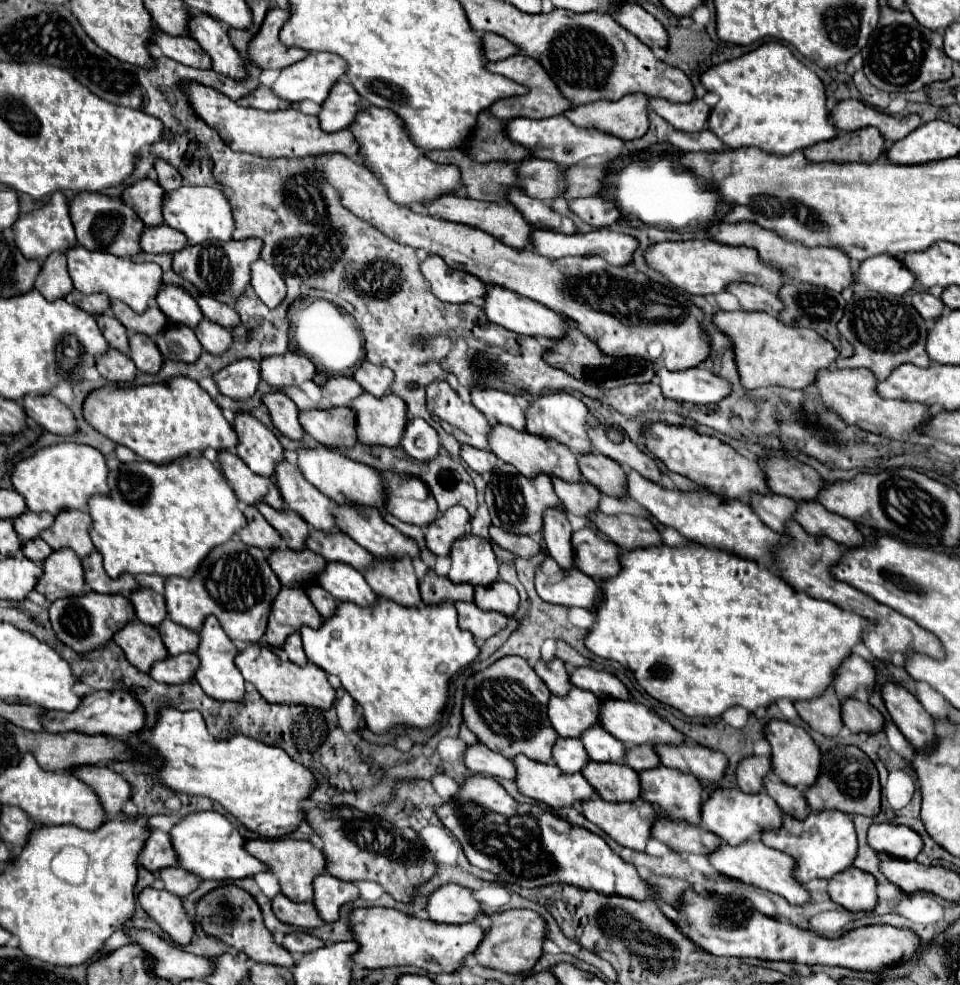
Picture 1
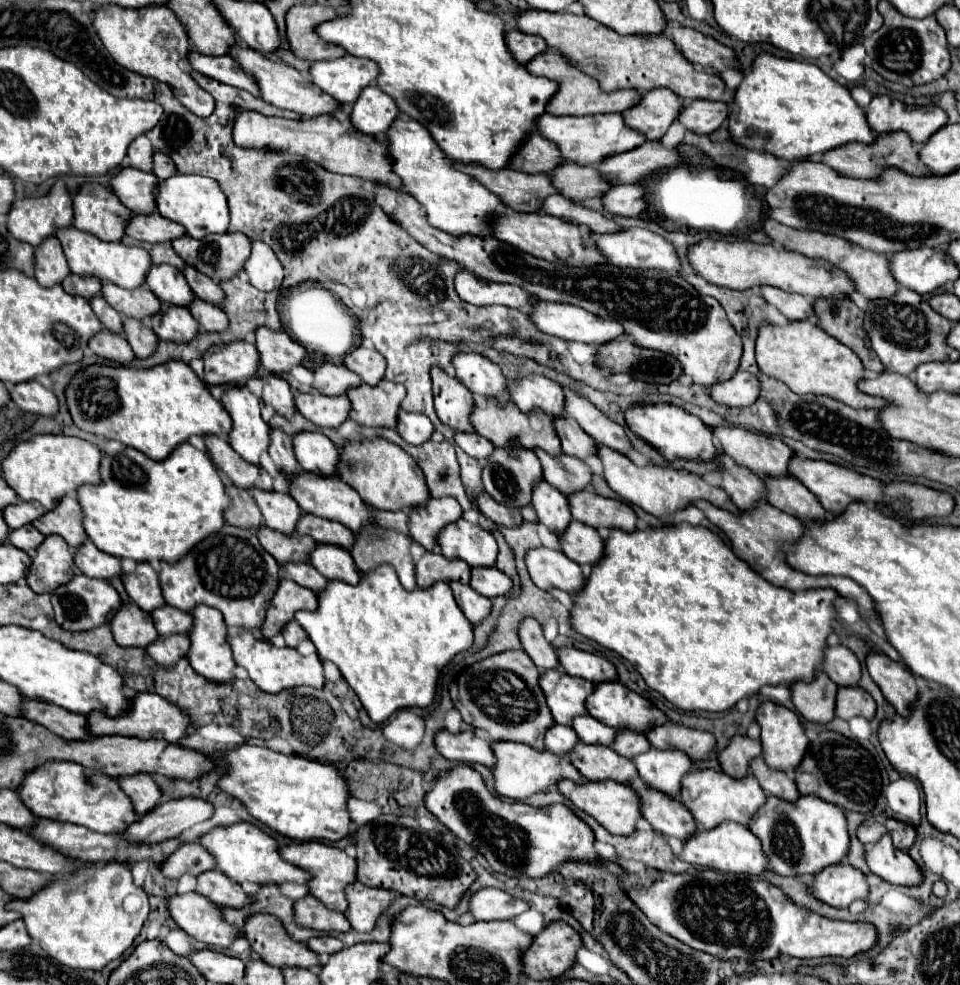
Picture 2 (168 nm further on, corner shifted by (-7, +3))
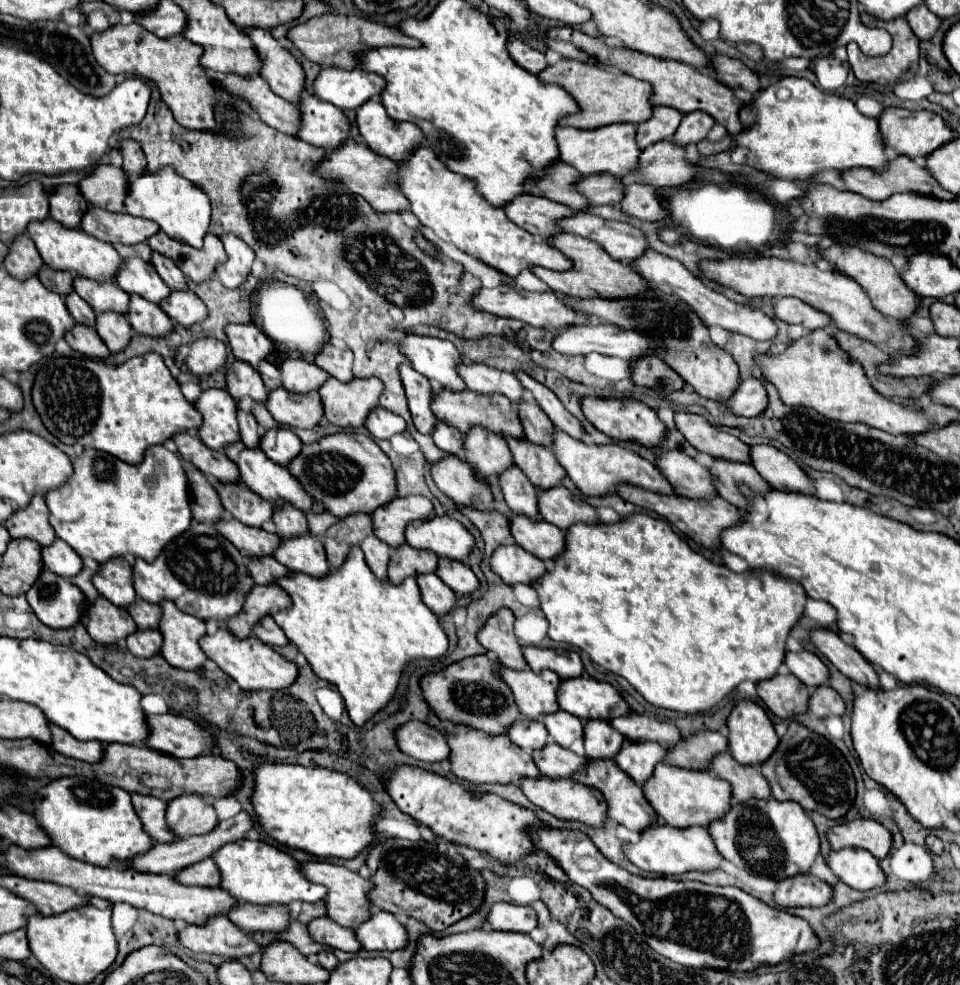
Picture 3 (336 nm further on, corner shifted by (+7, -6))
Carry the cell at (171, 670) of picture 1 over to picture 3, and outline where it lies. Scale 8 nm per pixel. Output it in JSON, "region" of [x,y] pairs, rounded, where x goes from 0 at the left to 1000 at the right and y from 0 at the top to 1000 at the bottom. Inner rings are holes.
{"region":[[[144,639],[142,643],[131,647],[133,659],[142,667],[158,667],[167,661],[169,653],[169,643],[165,639]]]}

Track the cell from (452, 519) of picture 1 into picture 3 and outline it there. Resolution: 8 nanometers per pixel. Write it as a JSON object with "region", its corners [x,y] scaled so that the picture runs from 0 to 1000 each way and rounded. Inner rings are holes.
{"region":[[[440,503],[429,505],[410,505],[404,513],[388,519],[388,537],[406,555],[417,555],[421,551],[421,535],[440,525],[452,521],[450,511]]]}

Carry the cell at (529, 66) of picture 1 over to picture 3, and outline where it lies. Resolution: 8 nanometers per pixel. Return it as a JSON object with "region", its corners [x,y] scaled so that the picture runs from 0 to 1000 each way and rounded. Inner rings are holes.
{"region":[[[583,60],[579,66],[573,66],[563,76],[565,84],[579,84],[588,88],[604,107],[604,115],[588,119],[585,127],[600,129],[600,131],[623,131],[638,125],[671,125],[679,119],[679,86],[656,78],[648,72],[638,72],[621,66],[608,66],[606,62]]]}

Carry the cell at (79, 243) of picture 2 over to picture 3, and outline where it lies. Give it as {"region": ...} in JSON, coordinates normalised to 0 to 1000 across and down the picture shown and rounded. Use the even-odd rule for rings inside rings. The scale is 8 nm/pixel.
{"region":[[[52,220],[48,224],[35,224],[35,226],[31,224],[27,237],[38,247],[38,253],[50,271],[65,273],[75,279],[92,281],[98,285],[117,285],[119,277],[127,265],[123,255],[115,247],[104,245],[104,243],[88,237],[85,232],[71,232]]]}

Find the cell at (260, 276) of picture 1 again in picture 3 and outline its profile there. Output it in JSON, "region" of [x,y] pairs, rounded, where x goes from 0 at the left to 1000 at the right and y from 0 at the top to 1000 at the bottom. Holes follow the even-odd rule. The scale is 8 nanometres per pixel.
{"region":[[[231,237],[229,243],[233,247],[238,265],[225,269],[225,281],[229,283],[229,287],[233,291],[246,293],[256,285],[260,271],[265,267],[265,257],[250,241],[246,241],[242,237]]]}

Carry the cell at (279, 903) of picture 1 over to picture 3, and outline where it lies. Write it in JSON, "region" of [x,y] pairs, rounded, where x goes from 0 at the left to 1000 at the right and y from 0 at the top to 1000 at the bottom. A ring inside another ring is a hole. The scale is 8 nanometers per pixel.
{"region":[[[333,931],[333,933],[327,933],[323,939],[323,949],[331,955],[331,957],[338,957],[346,963],[354,963],[354,965],[365,965],[365,968],[371,968],[377,963],[375,955],[371,953],[369,949],[369,943],[358,943],[354,939],[350,939],[344,931]]]}

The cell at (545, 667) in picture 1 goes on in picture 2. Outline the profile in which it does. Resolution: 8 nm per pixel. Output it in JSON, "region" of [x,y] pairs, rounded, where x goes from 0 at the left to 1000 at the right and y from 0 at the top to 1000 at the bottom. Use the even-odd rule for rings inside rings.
{"region":[[[550,627],[542,634],[540,646],[542,646],[542,652],[546,656],[546,662],[554,668],[554,672],[558,674],[558,678],[563,682],[581,678],[579,658],[567,648],[565,636],[556,627]]]}

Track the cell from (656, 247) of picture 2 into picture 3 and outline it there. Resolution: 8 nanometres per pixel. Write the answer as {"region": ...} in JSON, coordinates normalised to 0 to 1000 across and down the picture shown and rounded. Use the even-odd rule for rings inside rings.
{"region":[[[675,253],[663,267],[660,267],[660,273],[673,283],[677,285],[679,289],[683,289],[688,295],[692,297],[700,297],[700,299],[706,299],[713,308],[717,308],[725,320],[740,332],[740,330],[748,330],[756,336],[763,336],[763,338],[771,338],[771,340],[777,340],[777,342],[783,342],[788,346],[802,346],[808,342],[810,338],[810,332],[808,328],[798,320],[794,318],[792,314],[783,314],[779,310],[771,310],[767,306],[760,306],[756,299],[752,297],[746,297],[742,295],[740,291],[735,291],[731,287],[729,281],[721,279],[713,269],[708,269],[704,263],[698,263],[698,261],[692,261],[688,257],[683,257],[681,253]]]}

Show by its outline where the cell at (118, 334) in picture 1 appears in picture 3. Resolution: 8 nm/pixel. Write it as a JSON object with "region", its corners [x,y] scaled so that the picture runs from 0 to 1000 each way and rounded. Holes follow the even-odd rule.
{"region":[[[77,295],[71,297],[71,302],[67,302],[67,306],[79,328],[85,328],[92,332],[100,330],[100,318],[94,314],[94,310],[81,297],[77,297]]]}

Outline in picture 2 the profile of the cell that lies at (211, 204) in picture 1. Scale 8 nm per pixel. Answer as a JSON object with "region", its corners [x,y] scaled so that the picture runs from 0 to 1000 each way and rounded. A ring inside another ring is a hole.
{"region":[[[183,177],[175,183],[169,183],[165,197],[165,215],[171,221],[190,227],[200,242],[213,242],[215,238],[233,238],[238,236],[240,227],[238,203],[229,193],[229,187],[221,181],[204,177]]]}

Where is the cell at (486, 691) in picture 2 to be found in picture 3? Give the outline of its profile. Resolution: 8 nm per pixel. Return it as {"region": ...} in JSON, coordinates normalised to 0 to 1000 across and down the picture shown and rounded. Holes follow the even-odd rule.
{"region":[[[510,665],[485,667],[477,673],[471,673],[465,679],[438,689],[442,710],[458,730],[483,734],[510,746],[523,746],[538,730],[542,730],[542,722],[529,695],[517,687],[517,677],[519,671],[515,667],[510,669]]]}

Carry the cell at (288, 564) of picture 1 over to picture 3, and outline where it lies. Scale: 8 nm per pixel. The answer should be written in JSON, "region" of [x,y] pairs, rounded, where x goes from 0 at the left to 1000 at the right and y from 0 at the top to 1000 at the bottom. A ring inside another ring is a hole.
{"region":[[[244,525],[238,529],[235,527],[227,529],[223,535],[227,537],[229,543],[238,545],[238,549],[242,549],[242,553],[246,553],[246,557],[250,557],[250,561],[254,561],[256,568],[283,563],[292,551],[290,543],[277,541],[275,537],[258,535],[250,529],[246,529]]]}

